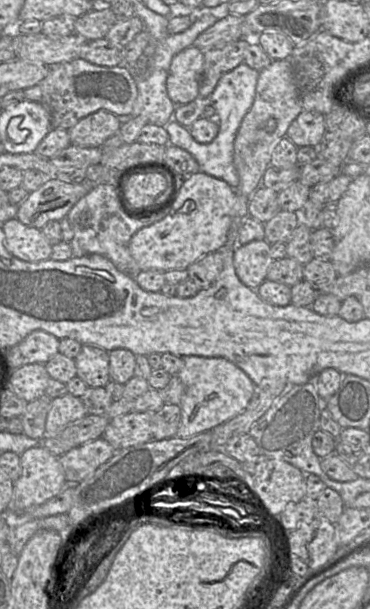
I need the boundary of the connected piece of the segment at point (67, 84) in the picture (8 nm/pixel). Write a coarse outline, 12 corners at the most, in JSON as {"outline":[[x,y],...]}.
{"outline":[[83,58],[50,66],[23,90],[69,130],[98,110],[132,114],[137,81],[126,65]]}

